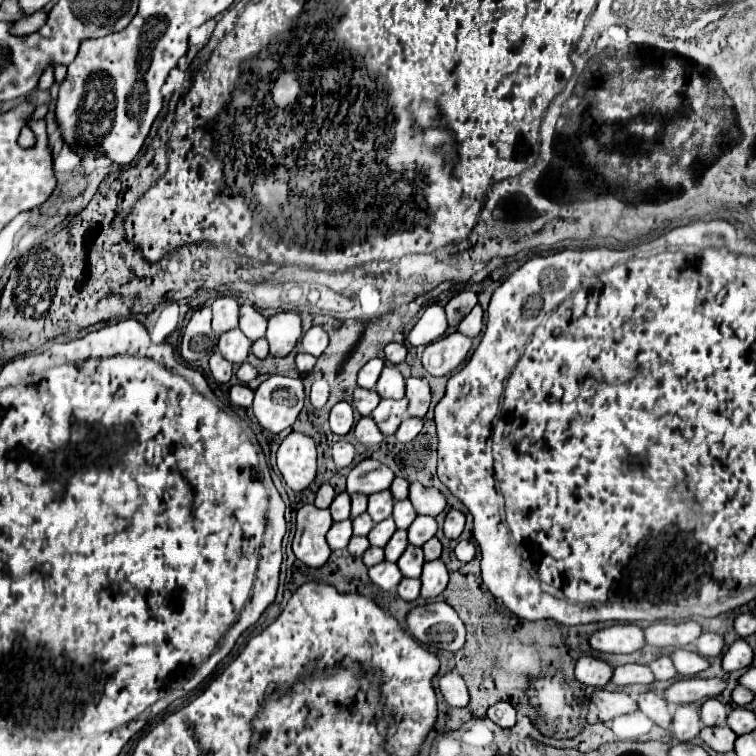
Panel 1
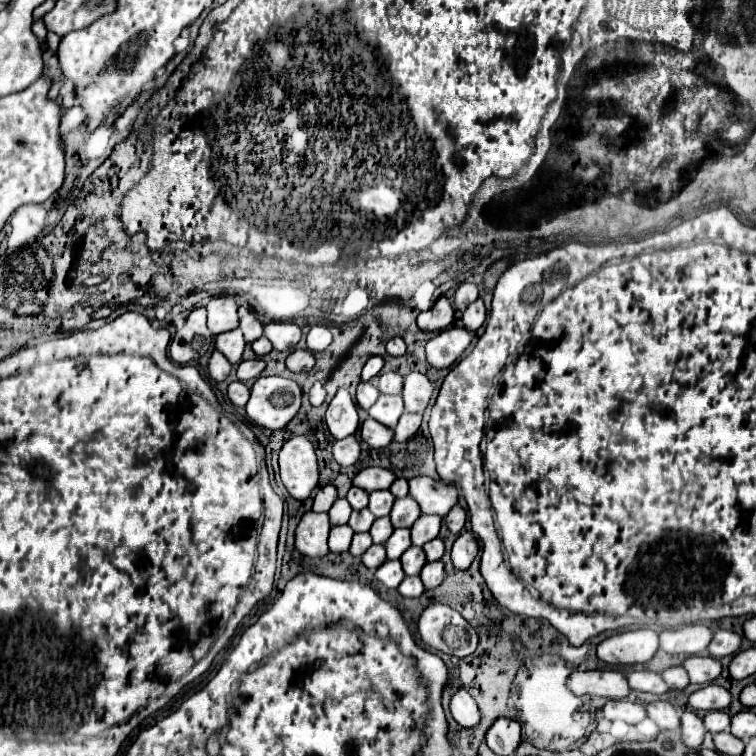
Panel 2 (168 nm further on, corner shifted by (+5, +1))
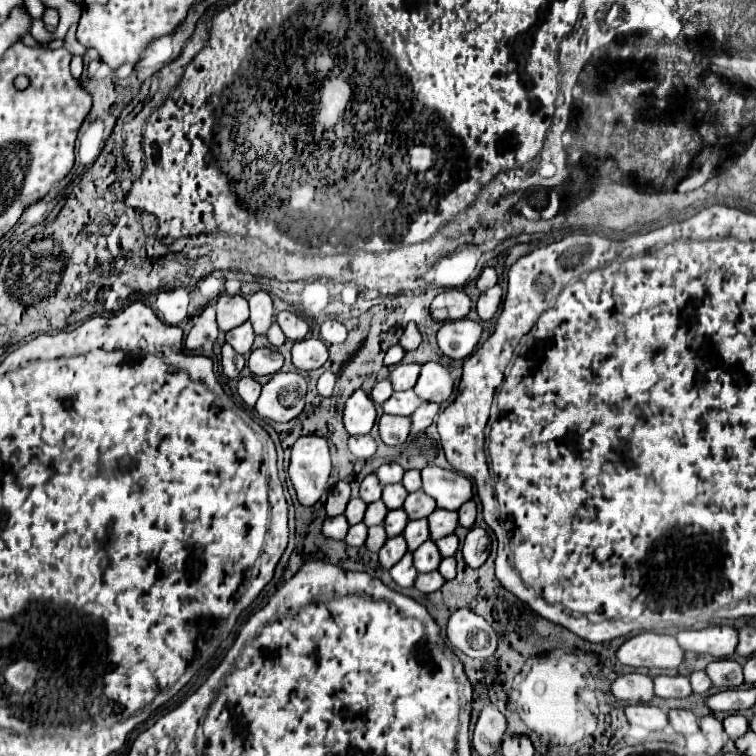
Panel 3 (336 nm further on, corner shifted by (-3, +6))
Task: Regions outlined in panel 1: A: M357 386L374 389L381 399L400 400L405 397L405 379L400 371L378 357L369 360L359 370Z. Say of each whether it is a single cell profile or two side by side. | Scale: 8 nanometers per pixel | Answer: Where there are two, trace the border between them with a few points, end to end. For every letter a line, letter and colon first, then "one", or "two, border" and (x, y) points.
A: two, border (386, 364), (380, 370), (374, 388)

